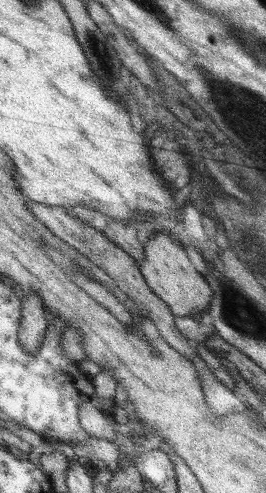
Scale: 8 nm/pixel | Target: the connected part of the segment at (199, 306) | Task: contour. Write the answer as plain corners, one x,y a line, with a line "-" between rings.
153,233
147,240
142,239
144,257
137,260
140,272
150,286
151,292
165,302
174,316
187,317
203,314
208,317
208,306
213,300
213,291
202,274
191,264
185,249
167,233

